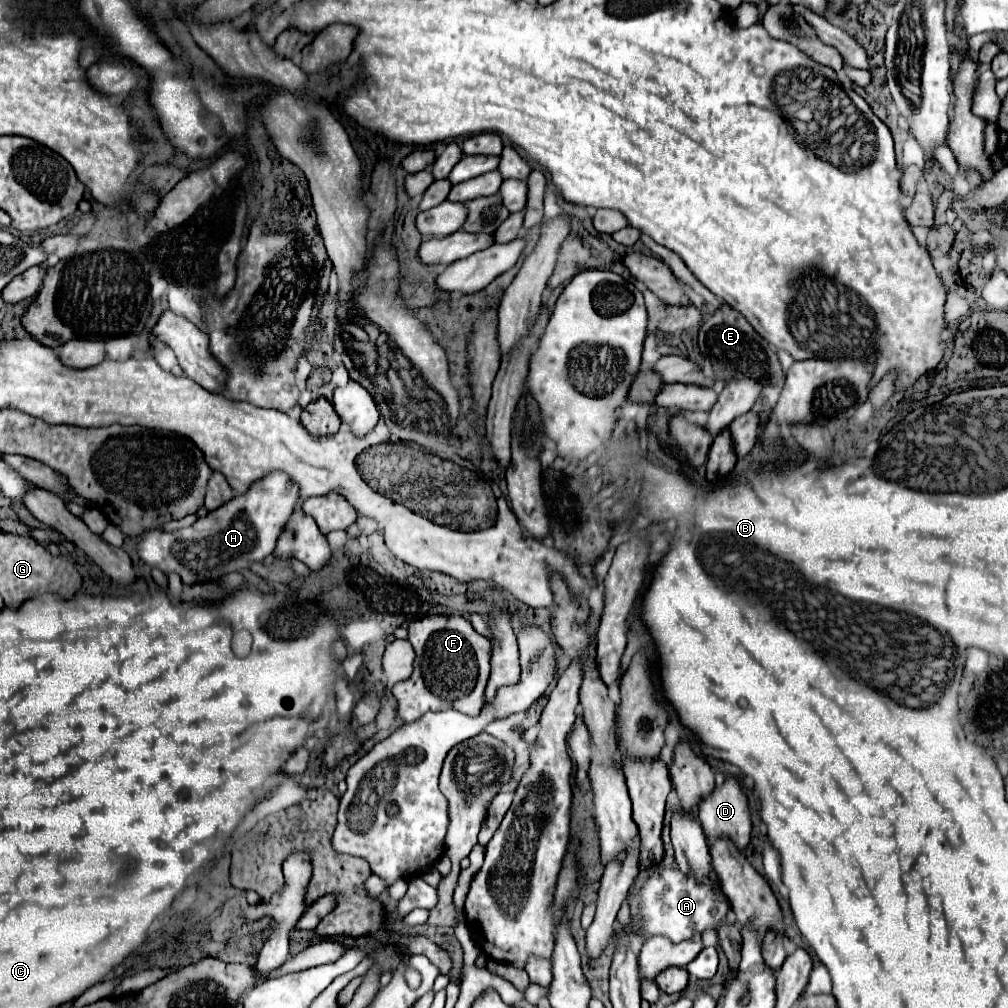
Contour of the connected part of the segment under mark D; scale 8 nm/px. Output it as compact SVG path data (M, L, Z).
M730 776L722 786L716 786L708 796L704 796L698 804L698 820L708 838L726 834L738 850L744 850L750 840L752 820L748 798L740 782Z

